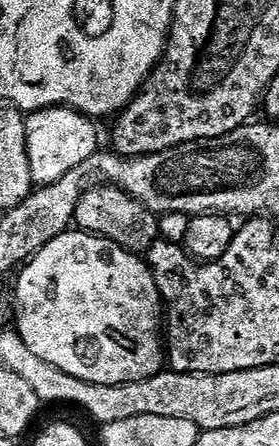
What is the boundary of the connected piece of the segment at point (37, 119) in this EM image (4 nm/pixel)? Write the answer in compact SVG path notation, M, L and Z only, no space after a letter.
M46 107L26 116L25 141L29 153L31 181L36 188L53 185L71 171L78 171L94 160L99 147L99 131L94 122L72 107Z

